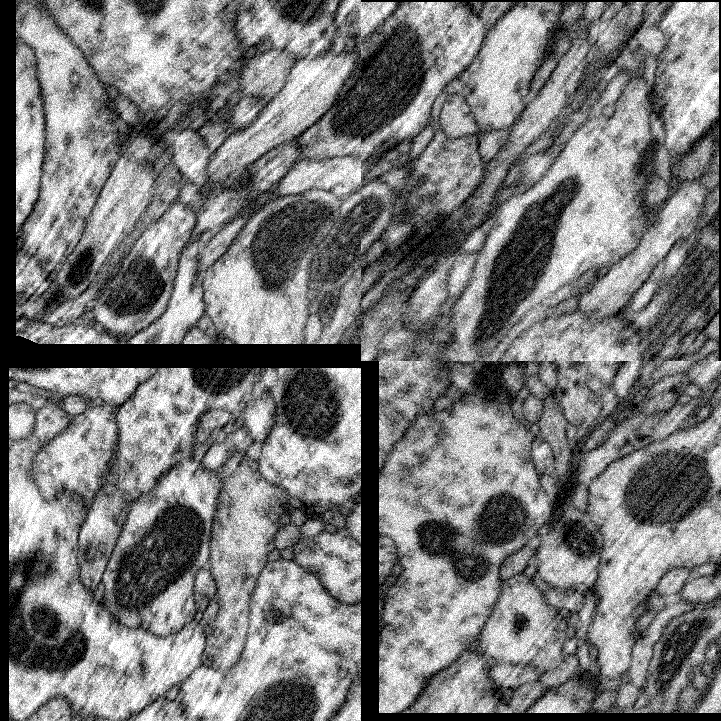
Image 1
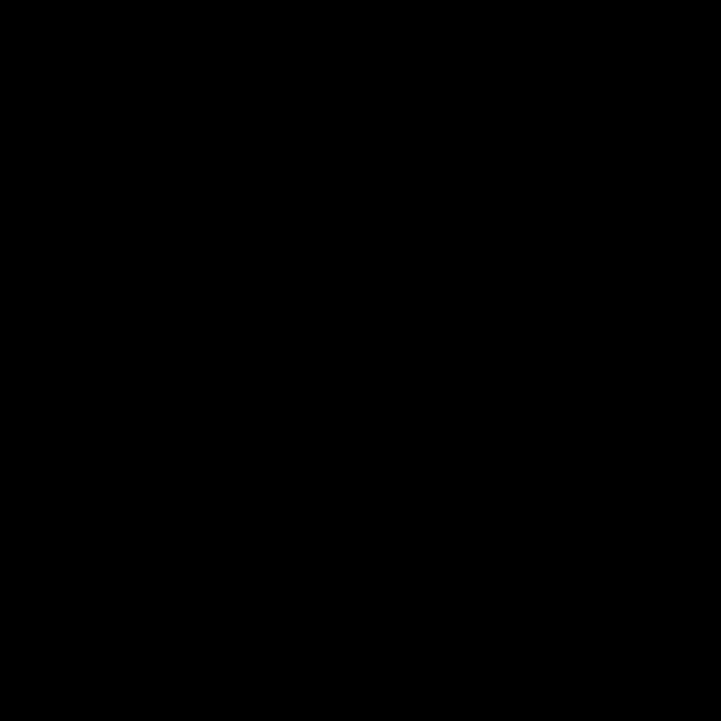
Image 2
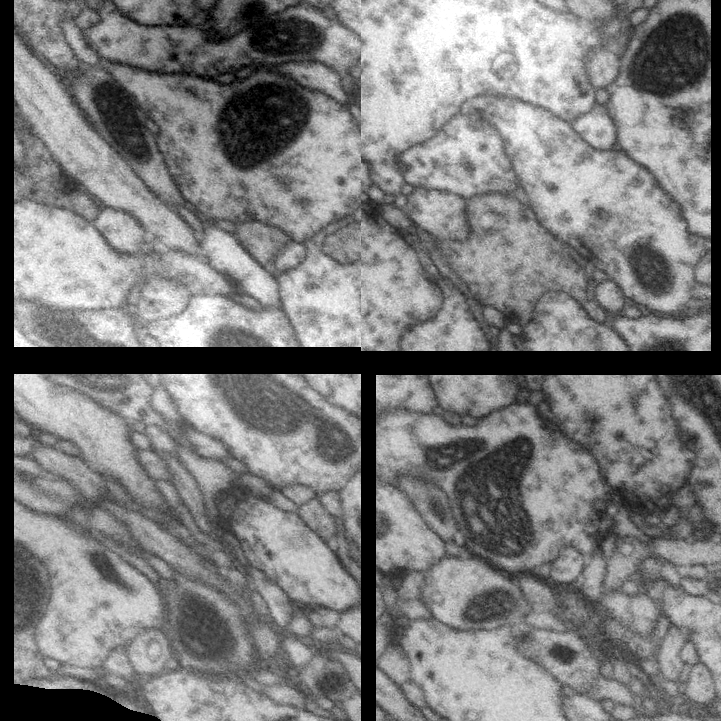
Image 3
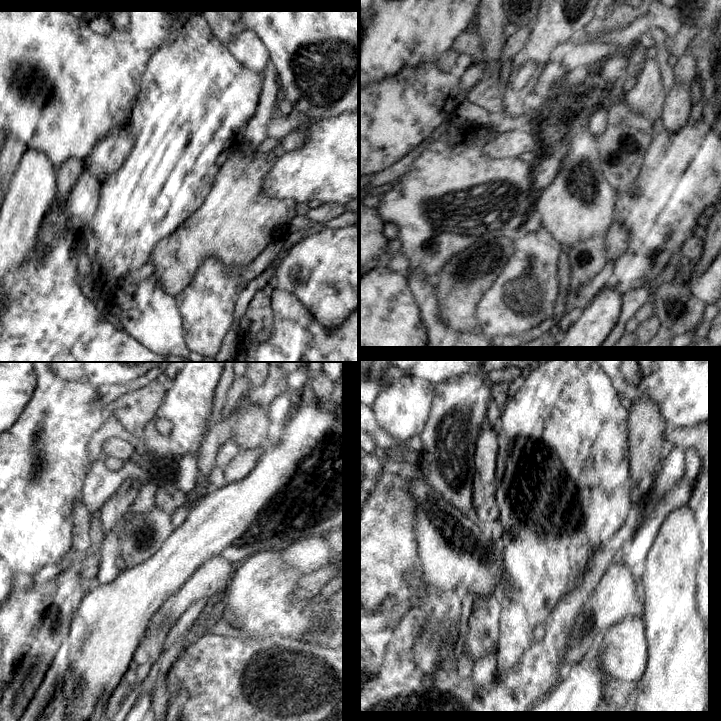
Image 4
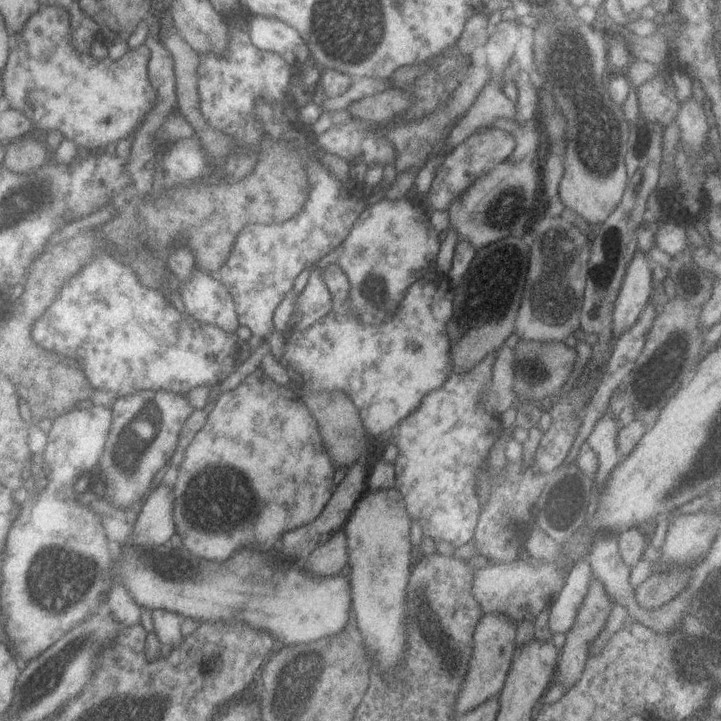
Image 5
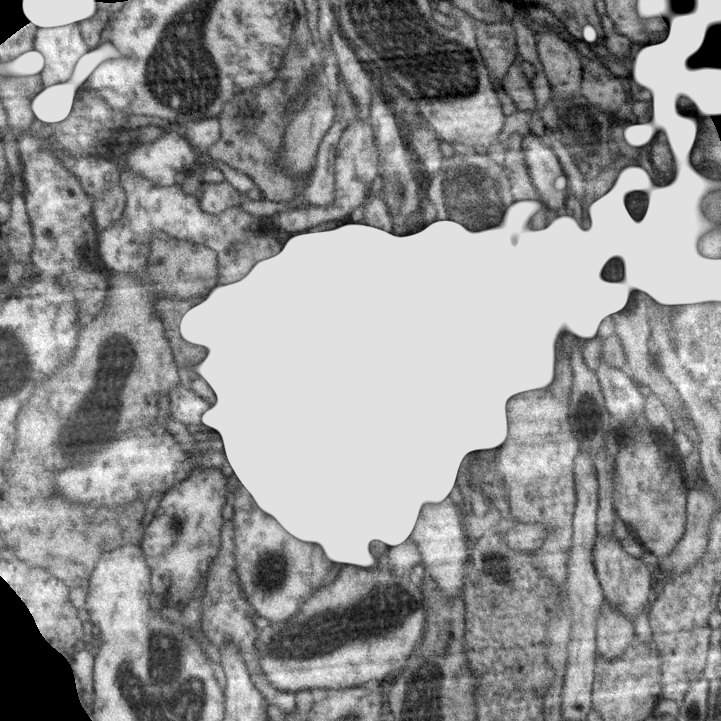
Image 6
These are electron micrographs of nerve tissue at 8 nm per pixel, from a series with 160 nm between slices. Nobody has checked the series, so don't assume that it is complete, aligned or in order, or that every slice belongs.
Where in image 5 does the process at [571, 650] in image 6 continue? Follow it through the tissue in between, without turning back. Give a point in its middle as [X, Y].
[495, 642]

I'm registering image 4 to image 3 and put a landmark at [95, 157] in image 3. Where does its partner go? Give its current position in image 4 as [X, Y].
[576, 685]

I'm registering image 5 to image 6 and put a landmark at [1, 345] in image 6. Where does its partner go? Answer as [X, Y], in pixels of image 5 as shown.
[73, 176]

